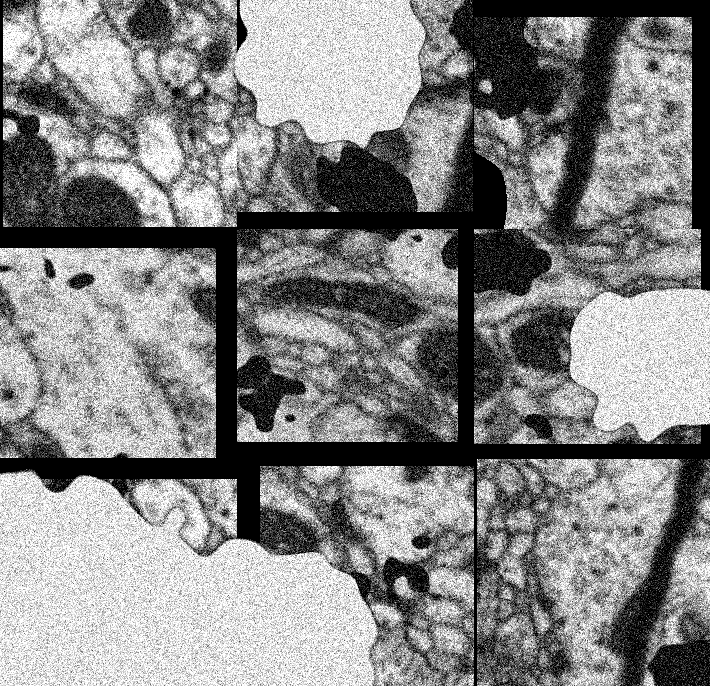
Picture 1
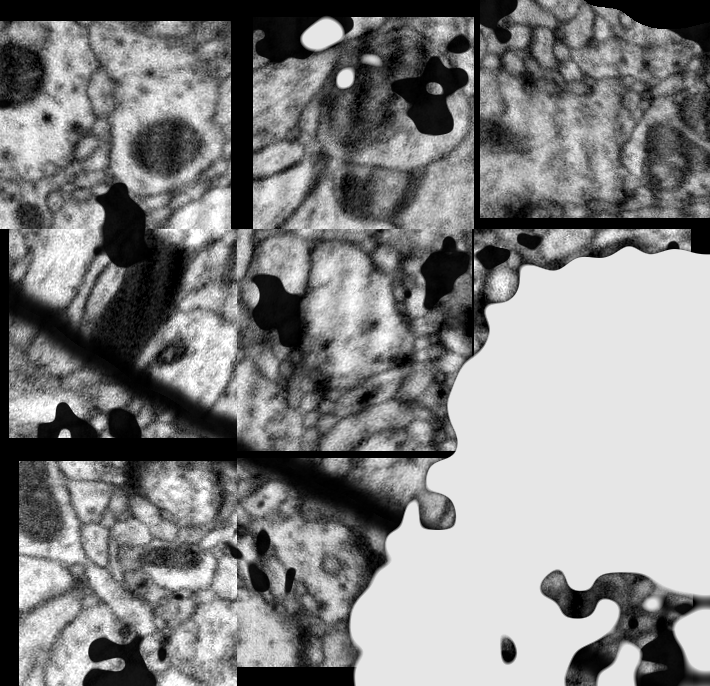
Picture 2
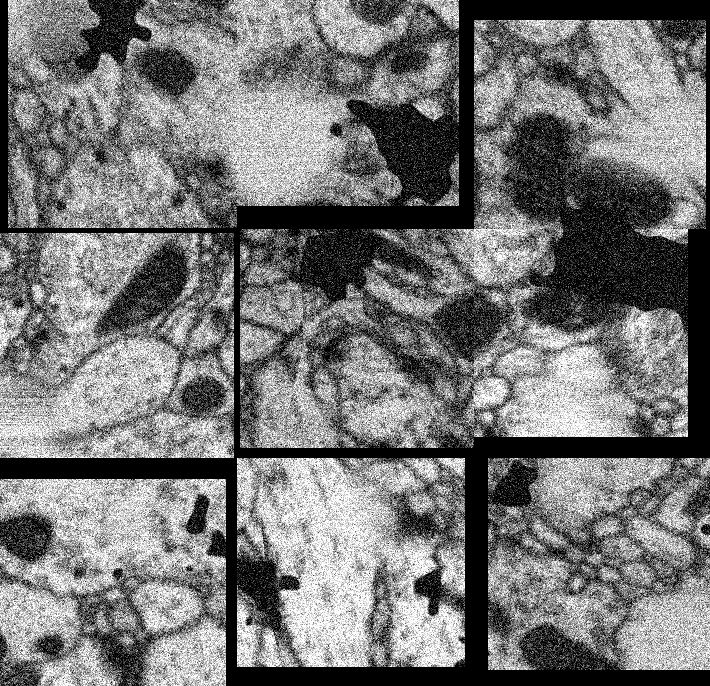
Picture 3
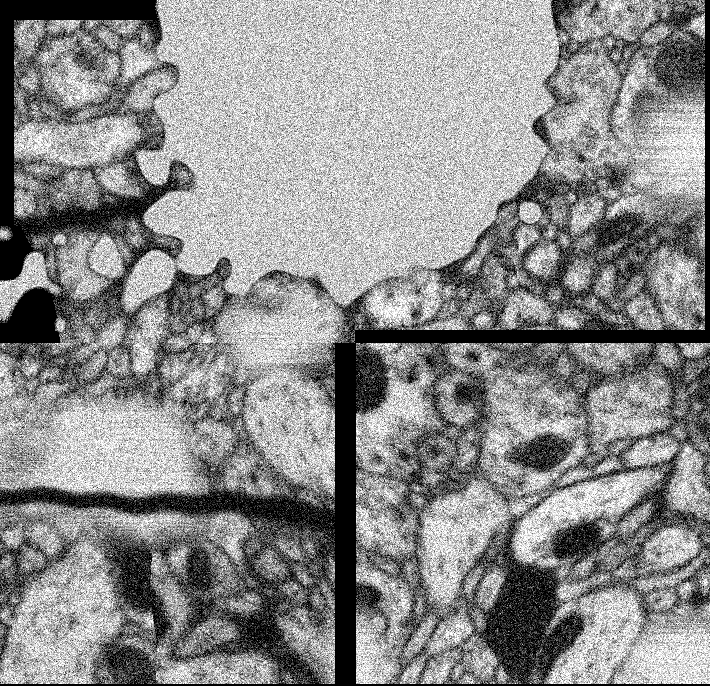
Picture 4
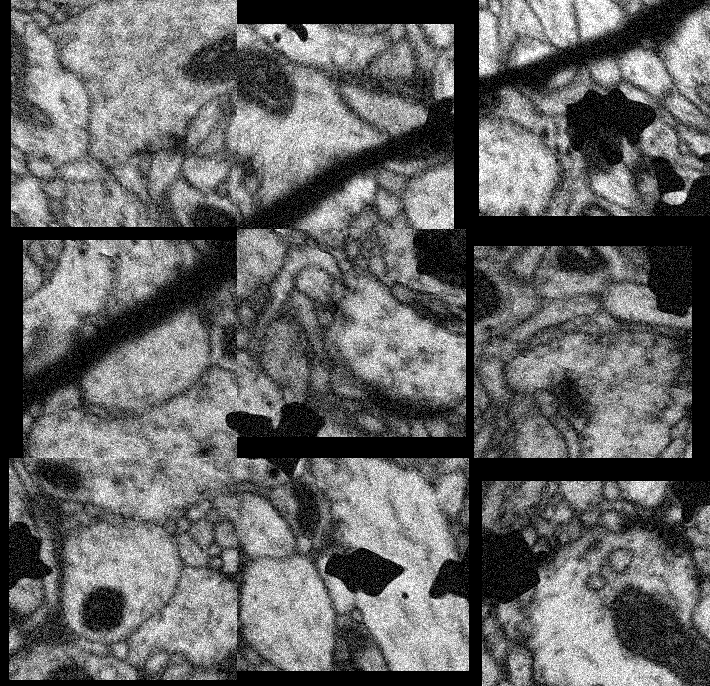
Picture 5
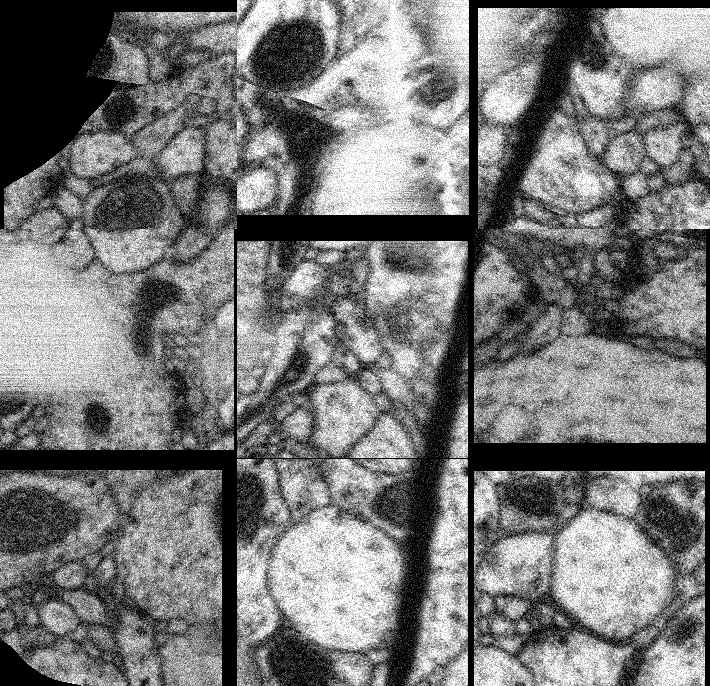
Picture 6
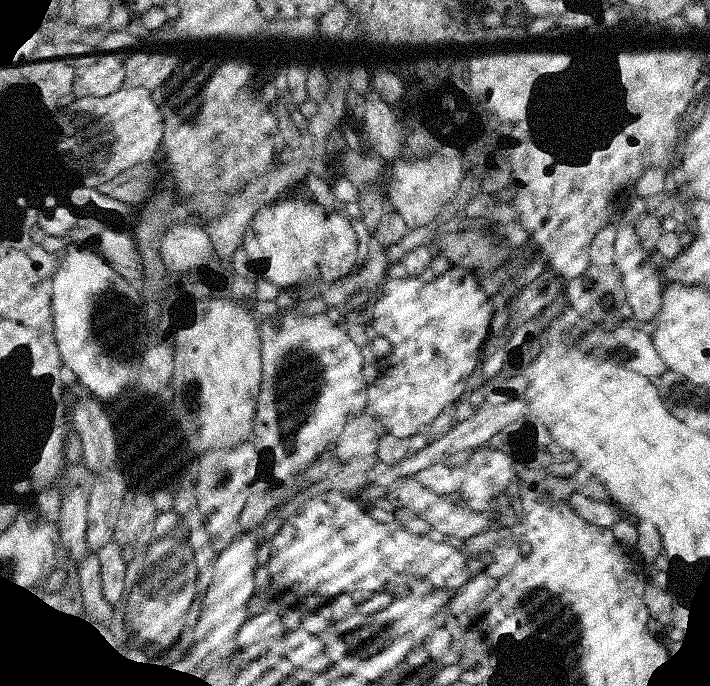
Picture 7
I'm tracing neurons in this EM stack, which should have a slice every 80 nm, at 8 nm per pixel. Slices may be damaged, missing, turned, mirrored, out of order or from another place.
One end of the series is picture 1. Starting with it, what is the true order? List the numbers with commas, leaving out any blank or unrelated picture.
1, 3, 6, 5, 7, 4, 2

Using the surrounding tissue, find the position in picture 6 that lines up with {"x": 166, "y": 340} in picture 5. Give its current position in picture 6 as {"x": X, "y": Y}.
{"x": 339, "y": 565}

